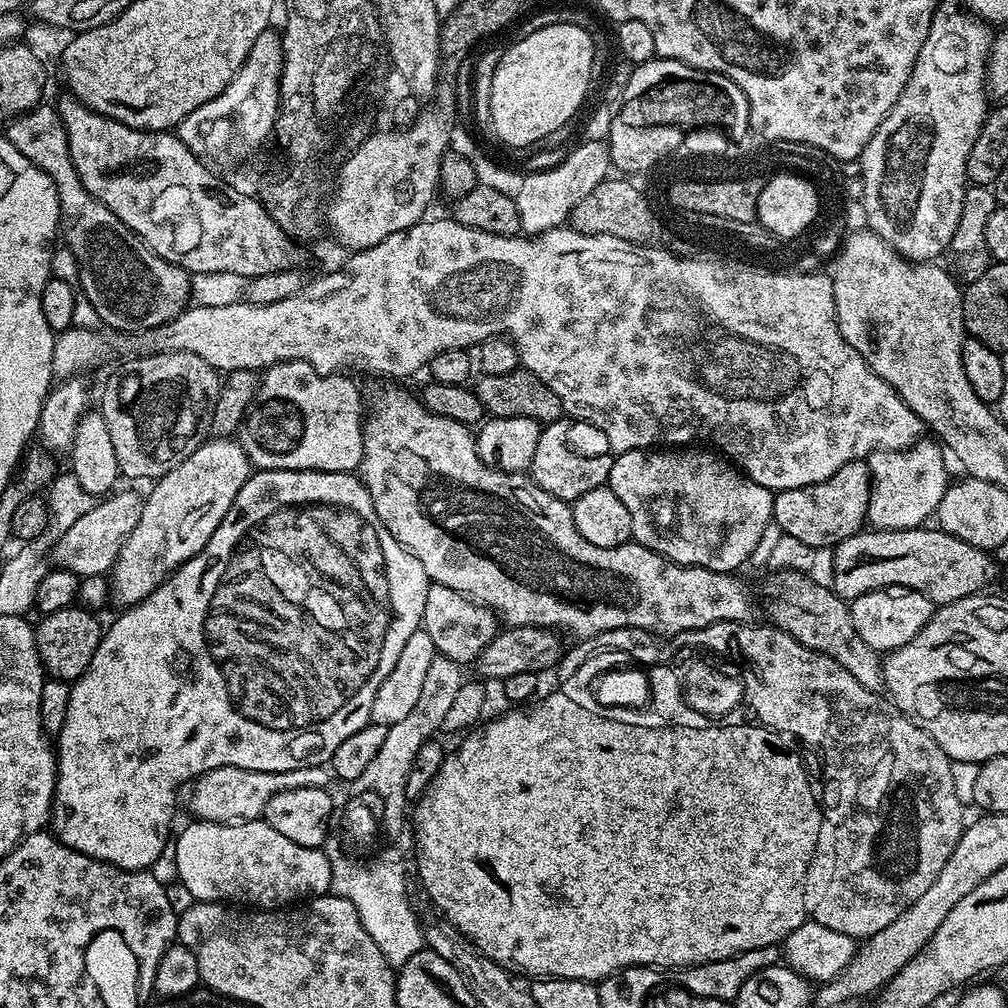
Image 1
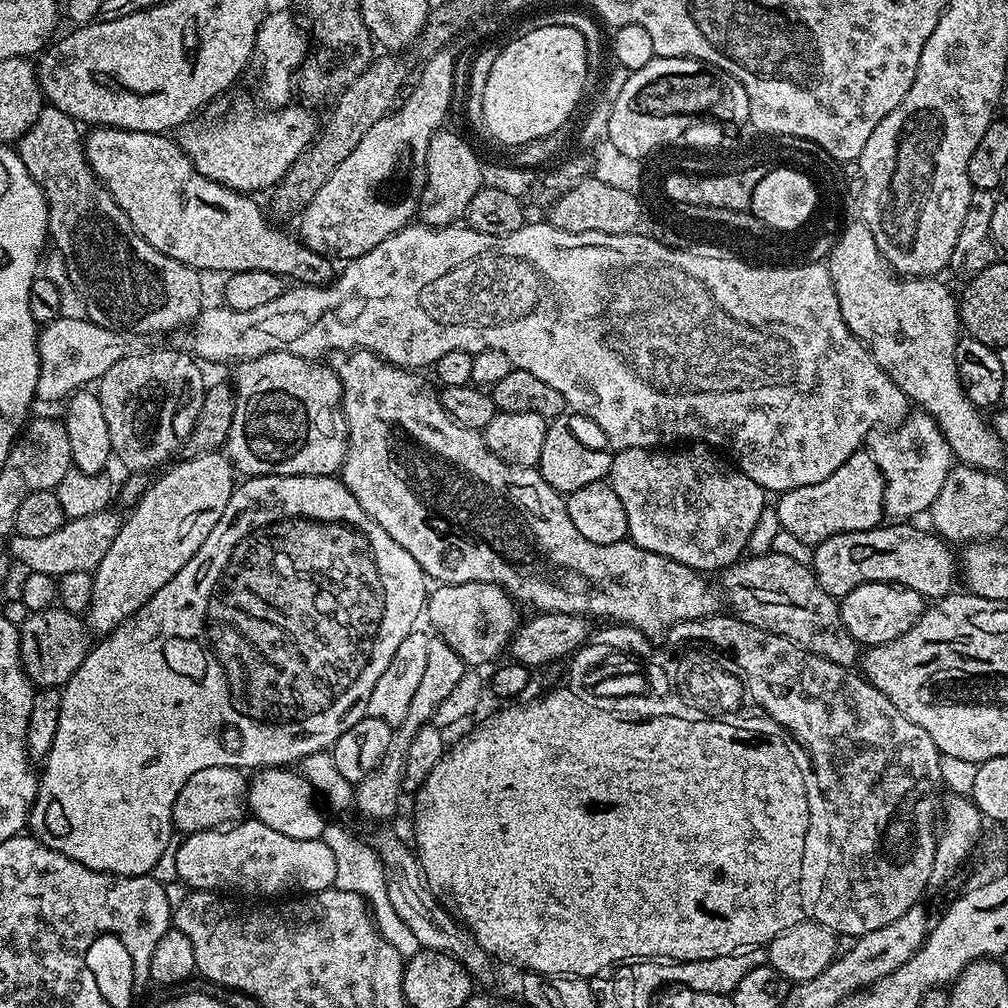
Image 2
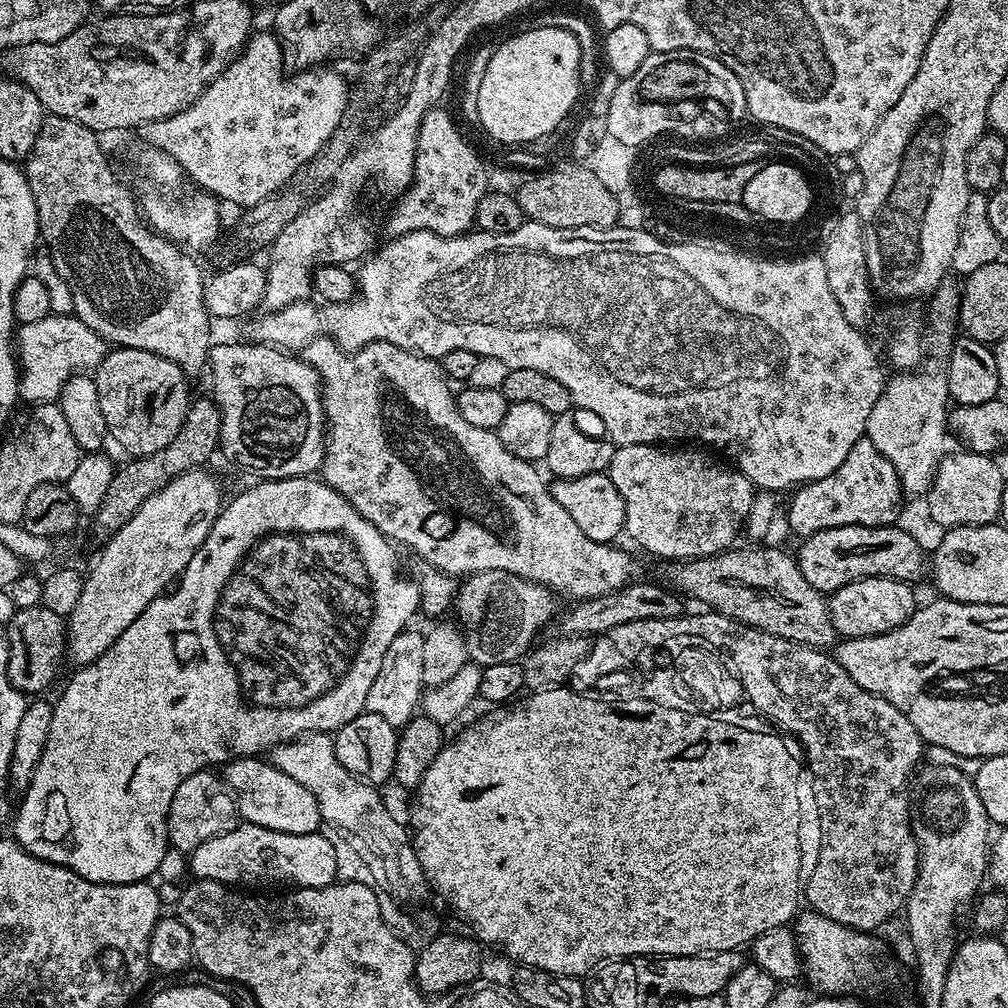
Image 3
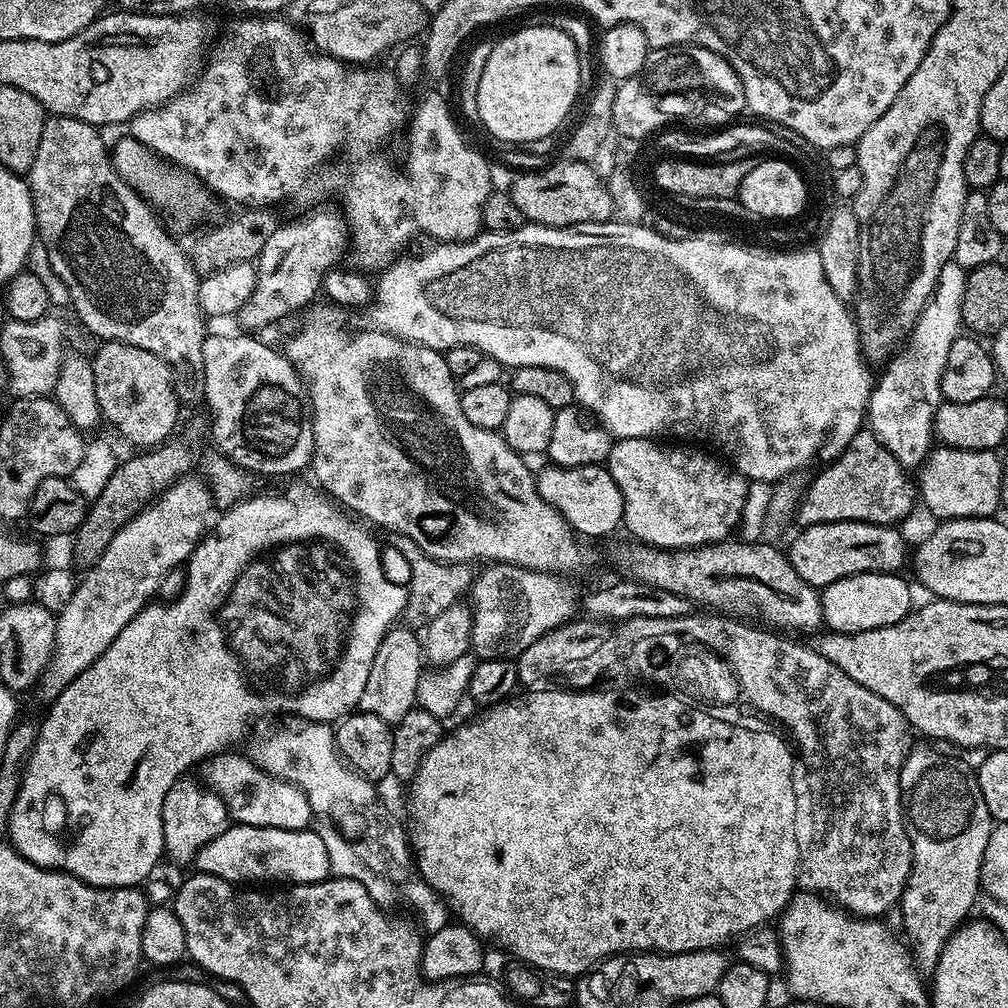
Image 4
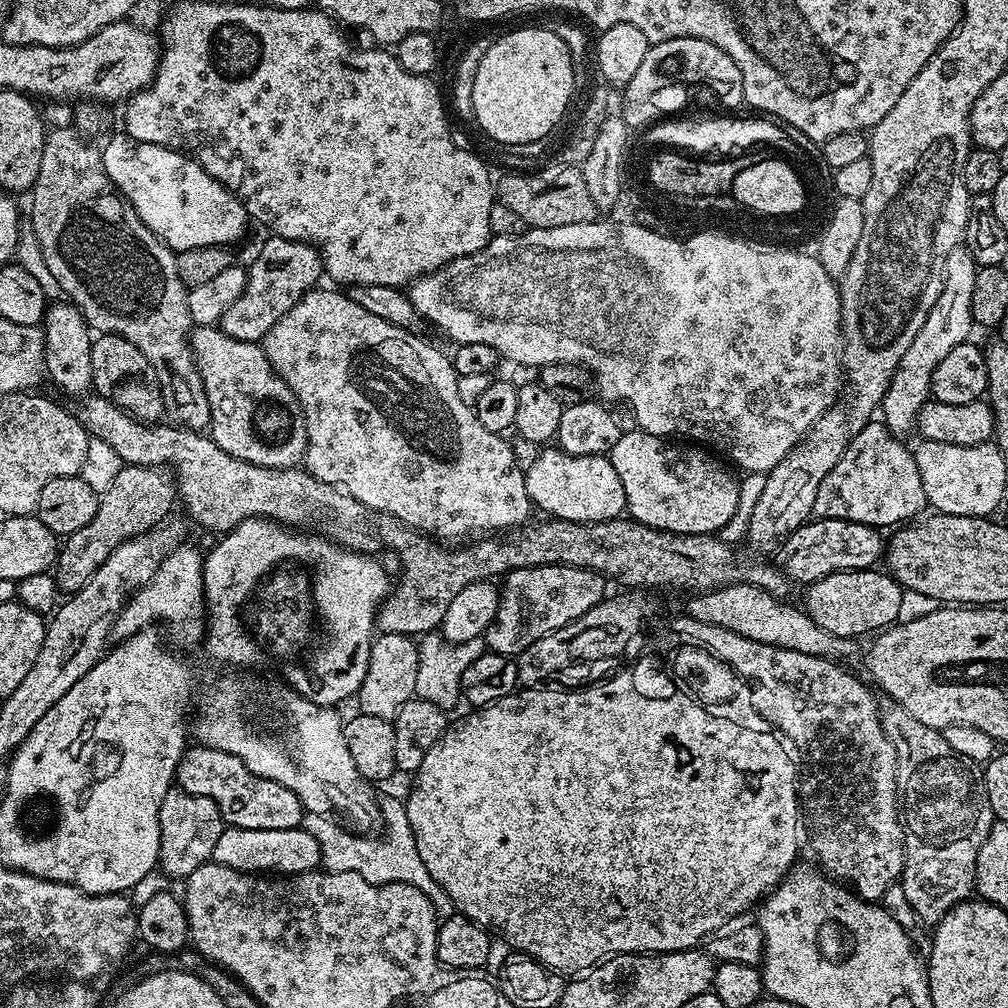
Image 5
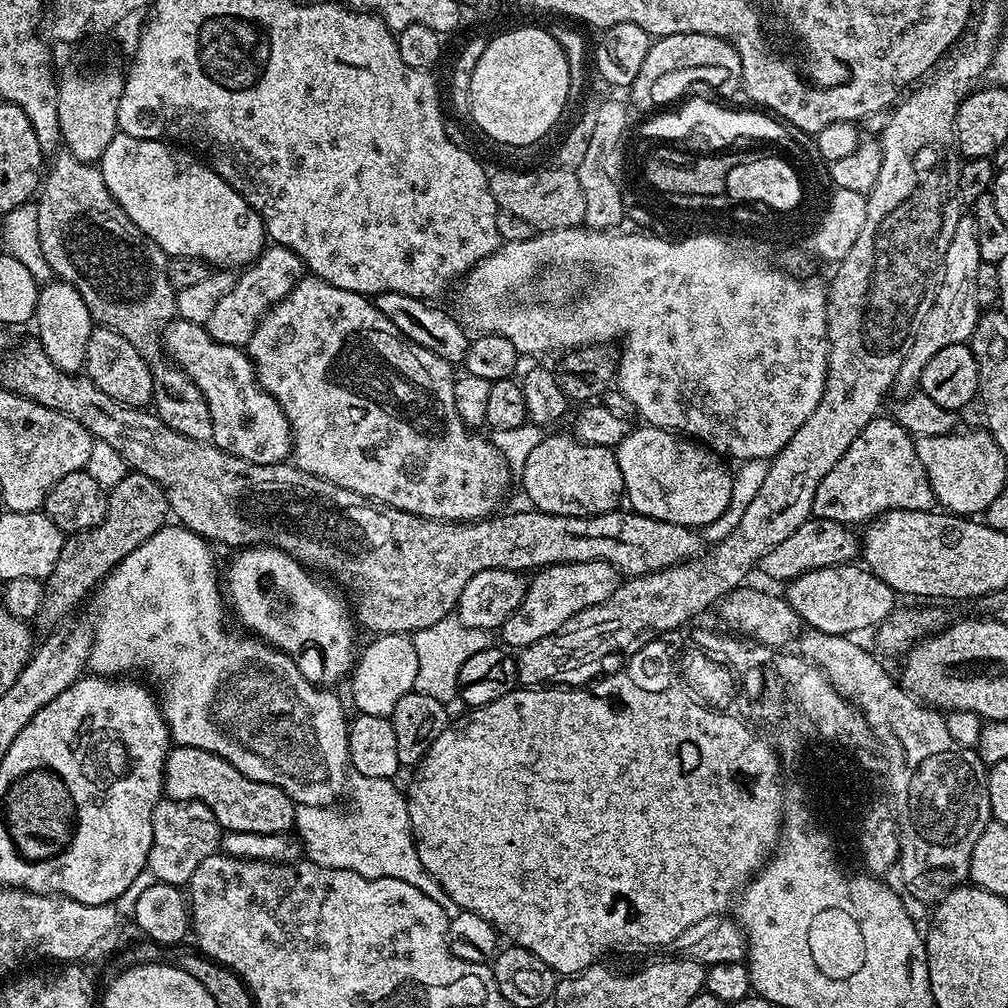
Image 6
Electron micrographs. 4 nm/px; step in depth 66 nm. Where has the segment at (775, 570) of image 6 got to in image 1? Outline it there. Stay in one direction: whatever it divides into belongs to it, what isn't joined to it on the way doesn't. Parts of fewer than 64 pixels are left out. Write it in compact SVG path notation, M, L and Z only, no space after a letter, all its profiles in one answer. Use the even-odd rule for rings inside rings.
M921 526L907 528L906 530L861 530L855 532L850 538L837 544L832 556L832 580L830 587L837 596L846 602L857 600L862 594L873 592L879 588L889 590L907 590L921 592L926 598L932 600L933 605L949 604L967 596L983 593L984 588L996 576L996 564L991 560L989 553L982 548L970 546L970 542L962 542L962 538L954 538L939 527Z

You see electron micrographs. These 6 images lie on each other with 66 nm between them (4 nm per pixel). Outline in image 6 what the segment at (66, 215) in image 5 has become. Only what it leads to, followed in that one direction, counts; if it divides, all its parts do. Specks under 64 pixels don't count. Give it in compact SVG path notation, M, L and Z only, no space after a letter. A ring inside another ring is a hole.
M71 154L63 155L57 155L57 160L47 165L46 175L35 201L42 254L46 254L46 262L52 267L53 277L68 281L74 286L74 290L78 290L78 294L82 294L82 302L86 302L89 314L99 327L122 334L150 362L154 385L152 404L160 421L170 426L170 430L178 430L178 434L194 442L209 443L214 434L214 422L210 422L210 410L206 406L206 398L202 398L202 390L194 386L192 379L178 365L161 355L162 348L157 337L155 340L151 336L155 328L156 331L163 330L168 321L176 316L177 289L168 281L170 258L149 236L144 236L142 230L138 230L138 226L134 226L132 219L120 209L118 202L104 185L96 164L84 164Z

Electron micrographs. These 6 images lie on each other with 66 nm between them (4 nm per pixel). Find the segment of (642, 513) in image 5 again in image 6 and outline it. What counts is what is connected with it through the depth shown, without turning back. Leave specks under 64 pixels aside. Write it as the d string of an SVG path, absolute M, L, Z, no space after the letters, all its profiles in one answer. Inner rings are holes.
M651 426L633 427L627 438L617 444L614 451L618 458L618 470L622 470L624 496L629 500L631 511L662 522L674 522L693 530L702 530L714 518L722 518L722 512L732 501L733 473L723 459L711 448L683 435L667 432Z

